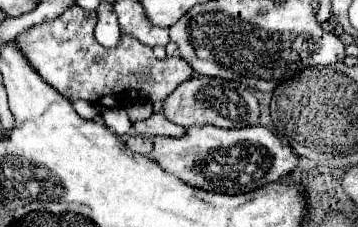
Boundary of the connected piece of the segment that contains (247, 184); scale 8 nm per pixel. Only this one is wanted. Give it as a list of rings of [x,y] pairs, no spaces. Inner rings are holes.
[[[203,125],[203,127],[187,127],[185,135],[181,137],[153,137],[153,149],[149,153],[149,159],[159,163],[159,167],[181,179],[183,183],[205,189],[211,193],[227,193],[227,195],[239,195],[245,191],[255,191],[267,183],[283,179],[287,173],[291,173],[297,167],[297,157],[291,151],[289,145],[283,145],[281,139],[269,131],[263,125],[251,125],[241,129],[221,129],[215,125]]]

